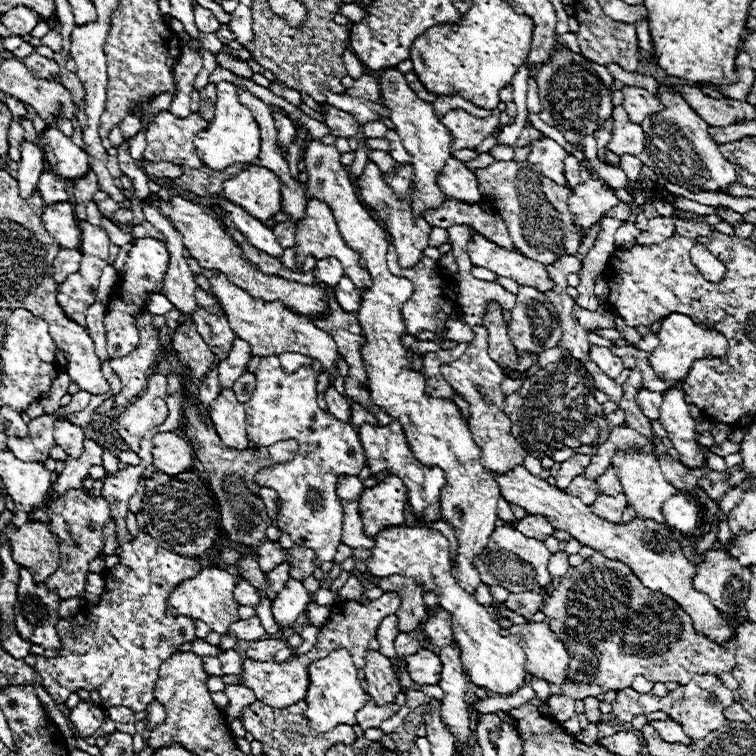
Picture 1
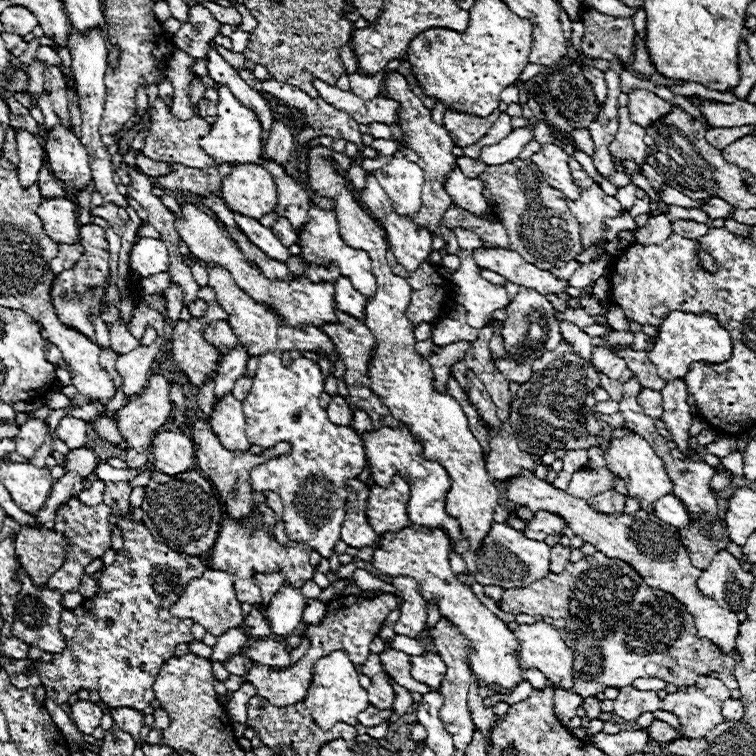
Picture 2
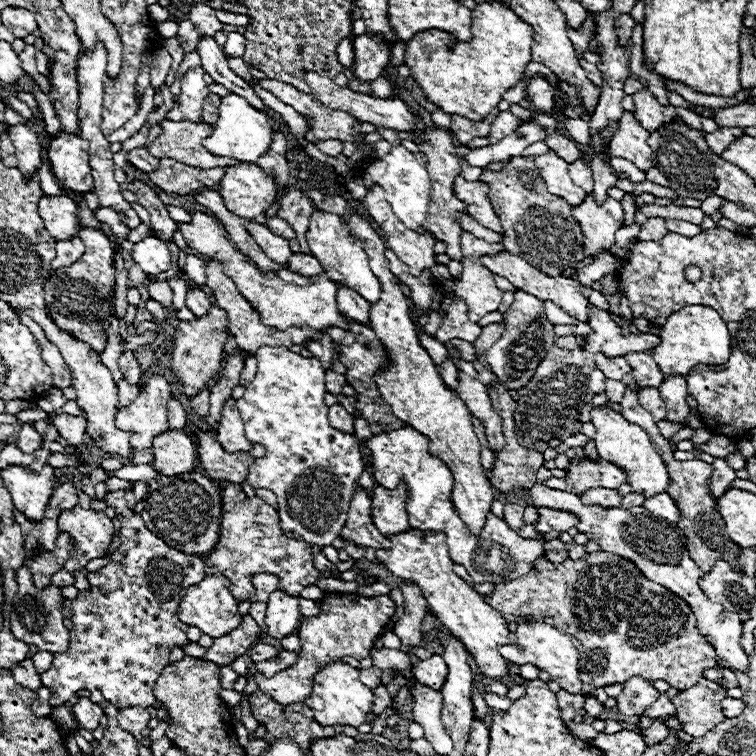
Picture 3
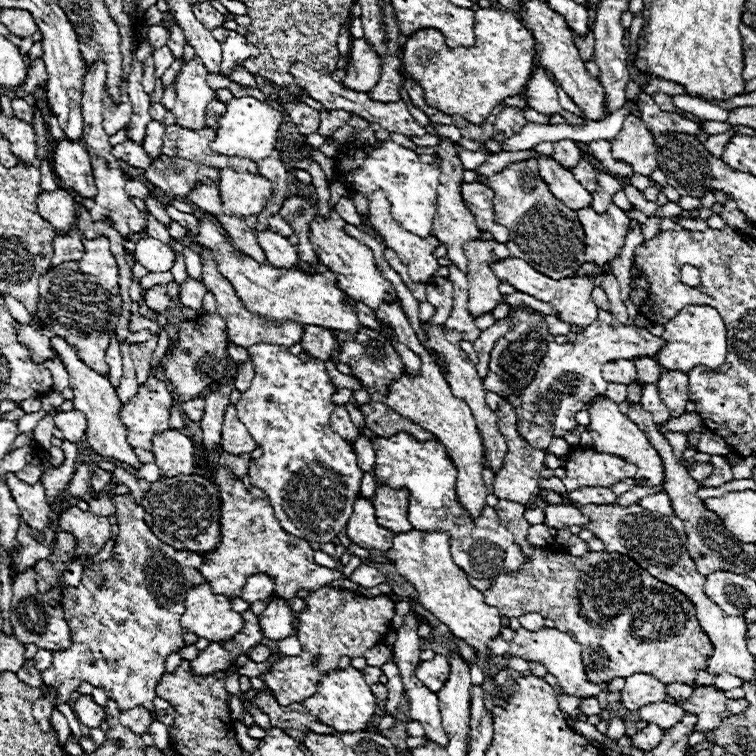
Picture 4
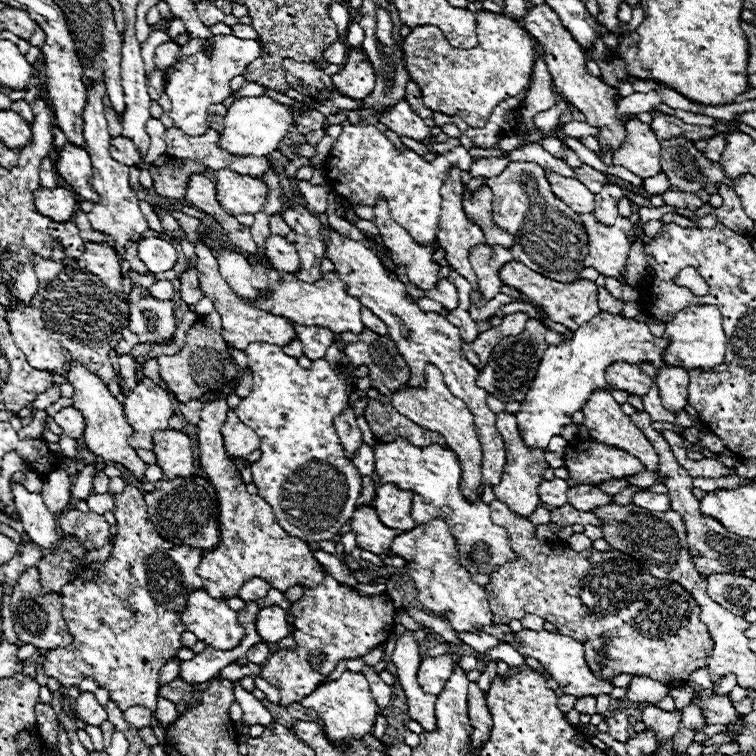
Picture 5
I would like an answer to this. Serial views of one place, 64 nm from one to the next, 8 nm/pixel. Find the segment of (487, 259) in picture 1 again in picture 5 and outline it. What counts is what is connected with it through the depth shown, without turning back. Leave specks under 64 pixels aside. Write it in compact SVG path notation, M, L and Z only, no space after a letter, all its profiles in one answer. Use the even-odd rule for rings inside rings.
M508 262L500 274L502 282L506 286L512 286L516 288L518 292L526 294L528 298L532 298L534 302L538 302L544 312L554 320L554 322L560 322L564 324L568 330L578 330L578 326L590 322L590 318L594 318L594 314L600 312L598 308L598 286L594 282L588 282L588 280L578 280L574 284L562 284L562 282L556 282L552 278L546 278L534 270L530 270L528 266L522 266L522 262Z

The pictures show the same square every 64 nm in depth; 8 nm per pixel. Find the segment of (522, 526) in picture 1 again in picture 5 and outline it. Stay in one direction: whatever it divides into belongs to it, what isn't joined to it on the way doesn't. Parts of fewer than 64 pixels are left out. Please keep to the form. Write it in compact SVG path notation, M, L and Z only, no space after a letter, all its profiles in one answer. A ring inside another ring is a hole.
M564 504L560 508L550 510L550 522L558 524L558 526L574 526L574 524L582 524L582 526L586 526L586 524L602 526L602 520L598 520L596 514L574 510L570 504Z

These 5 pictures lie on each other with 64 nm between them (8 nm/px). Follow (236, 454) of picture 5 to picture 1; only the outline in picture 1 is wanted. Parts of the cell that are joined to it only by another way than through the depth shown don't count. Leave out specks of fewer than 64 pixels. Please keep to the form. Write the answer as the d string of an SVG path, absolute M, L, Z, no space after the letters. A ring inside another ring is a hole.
M222 390L220 396L210 406L210 418L214 422L214 428L226 448L246 450L248 438L246 438L246 418L244 418L244 406L236 400L234 390Z

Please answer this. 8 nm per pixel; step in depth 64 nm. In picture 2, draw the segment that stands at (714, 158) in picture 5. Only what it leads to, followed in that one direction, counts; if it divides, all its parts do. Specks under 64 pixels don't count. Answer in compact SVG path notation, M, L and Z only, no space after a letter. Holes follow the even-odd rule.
M734 126L734 128L710 128L706 132L706 140L716 148L716 150L724 150L730 142L736 142L738 138L752 134L754 126Z

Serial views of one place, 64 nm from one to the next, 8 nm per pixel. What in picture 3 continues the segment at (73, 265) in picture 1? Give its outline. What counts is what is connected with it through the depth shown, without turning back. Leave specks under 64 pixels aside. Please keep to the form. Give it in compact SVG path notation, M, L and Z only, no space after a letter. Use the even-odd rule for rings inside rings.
M78 236L70 240L56 240L56 258L50 262L50 266L52 270L70 266L70 262L76 262L82 254L84 254L84 244Z

